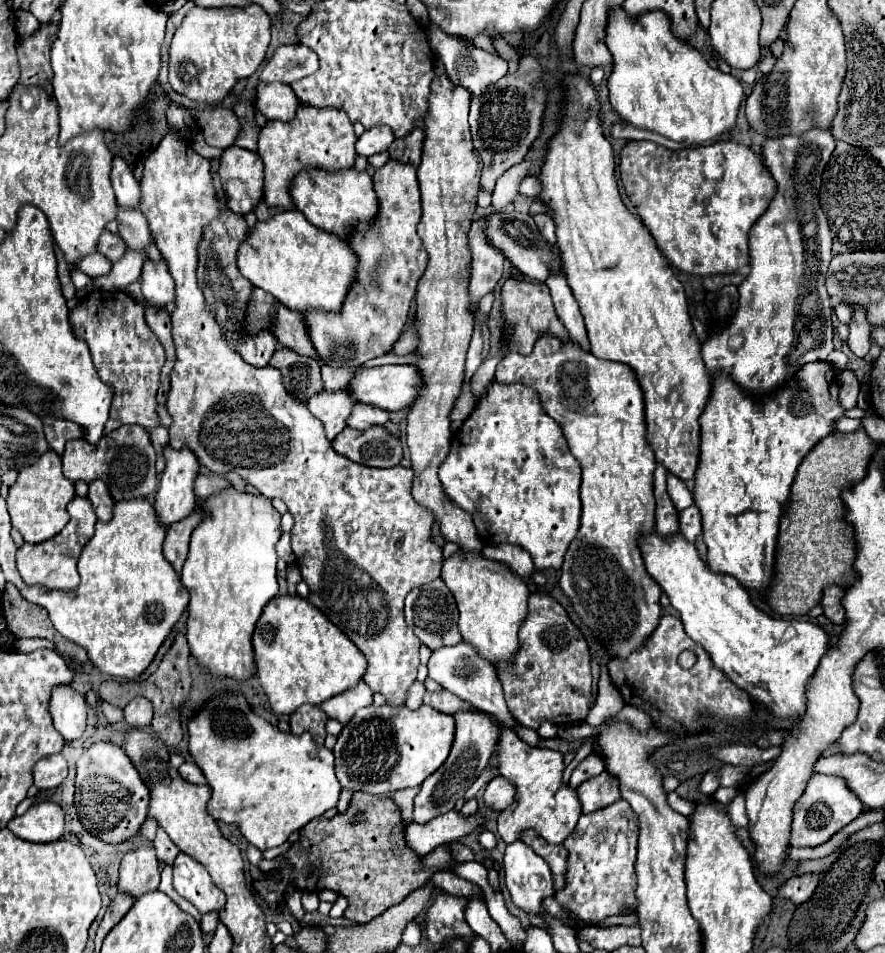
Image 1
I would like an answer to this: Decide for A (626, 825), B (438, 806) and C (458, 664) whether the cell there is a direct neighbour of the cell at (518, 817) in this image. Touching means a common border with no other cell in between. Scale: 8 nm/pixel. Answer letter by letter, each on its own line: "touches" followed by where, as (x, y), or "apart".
A: touches (572, 830)
B: touches (499, 739)
C: touches (518, 736)

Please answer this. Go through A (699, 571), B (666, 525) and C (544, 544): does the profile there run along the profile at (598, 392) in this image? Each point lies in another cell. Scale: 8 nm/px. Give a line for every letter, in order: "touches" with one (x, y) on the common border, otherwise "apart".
A: touches (644, 562)
B: touches (653, 495)
C: touches (568, 447)

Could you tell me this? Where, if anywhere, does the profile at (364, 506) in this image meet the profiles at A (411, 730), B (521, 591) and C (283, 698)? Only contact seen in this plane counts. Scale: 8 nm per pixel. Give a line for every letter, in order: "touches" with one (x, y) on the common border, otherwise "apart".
A: touches (394, 706)
B: touches (441, 567)
C: touches (343, 632)

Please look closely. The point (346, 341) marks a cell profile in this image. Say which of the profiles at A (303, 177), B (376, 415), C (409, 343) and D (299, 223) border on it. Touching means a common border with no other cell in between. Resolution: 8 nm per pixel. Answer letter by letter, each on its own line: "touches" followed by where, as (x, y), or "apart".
A: touches (376, 210)
B: apart
C: touches (400, 336)
D: touches (348, 286)

